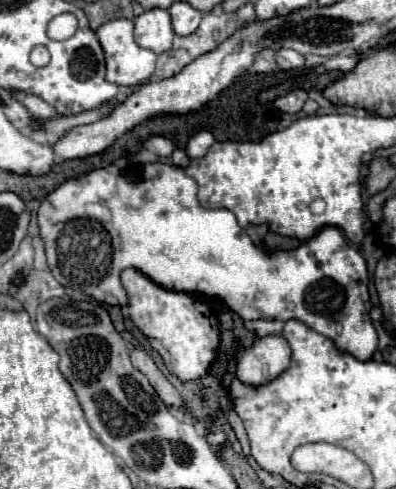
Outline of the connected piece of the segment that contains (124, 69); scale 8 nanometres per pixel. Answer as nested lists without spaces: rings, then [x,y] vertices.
[[[119,18],[119,20],[111,20],[107,24],[103,24],[97,30],[97,38],[103,46],[105,52],[105,62],[107,62],[107,80],[117,84],[117,86],[141,86],[149,80],[149,76],[155,70],[155,52],[139,48],[133,40],[133,22],[127,18]]]

